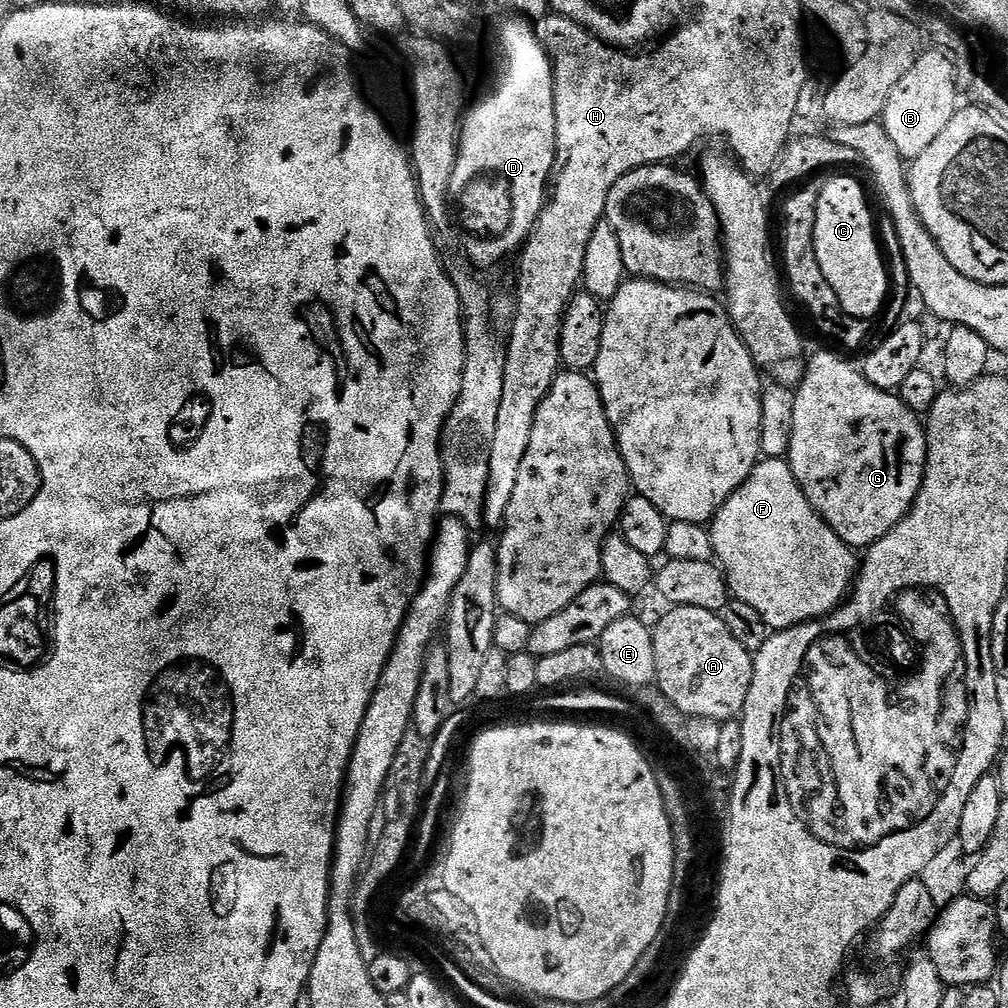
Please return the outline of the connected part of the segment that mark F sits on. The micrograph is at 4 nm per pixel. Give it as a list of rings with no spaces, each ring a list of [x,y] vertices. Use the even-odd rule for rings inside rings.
[[[761,459],[760,463],[756,465],[756,469],[750,474],[750,478],[746,478],[746,482],[742,482],[742,486],[716,511],[715,516],[713,516],[710,521],[710,531],[712,534],[712,551],[715,559],[718,561],[719,567],[723,571],[724,577],[728,579],[729,593],[731,593],[735,599],[746,602],[746,606],[754,606],[754,610],[758,610],[758,614],[762,614],[762,622],[766,622],[766,626],[770,630],[793,628],[794,626],[805,624],[811,620],[823,620],[824,617],[829,616],[835,608],[839,608],[840,605],[848,599],[849,592],[852,591],[852,586],[858,571],[857,553],[849,544],[842,542],[842,538],[838,538],[838,534],[834,534],[834,530],[830,530],[830,526],[826,521],[810,506],[806,494],[802,494],[798,482],[790,470],[787,459]]]

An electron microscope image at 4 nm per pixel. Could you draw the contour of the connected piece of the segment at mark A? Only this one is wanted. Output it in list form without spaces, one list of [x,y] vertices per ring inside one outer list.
[[[675,606],[652,628],[654,642],[654,660],[656,662],[655,683],[659,690],[678,708],[685,717],[712,719],[719,722],[735,720],[746,706],[746,694],[750,694],[752,681],[753,653],[745,650],[735,640],[734,634],[726,630],[723,618],[710,610],[698,610],[698,606]]]

